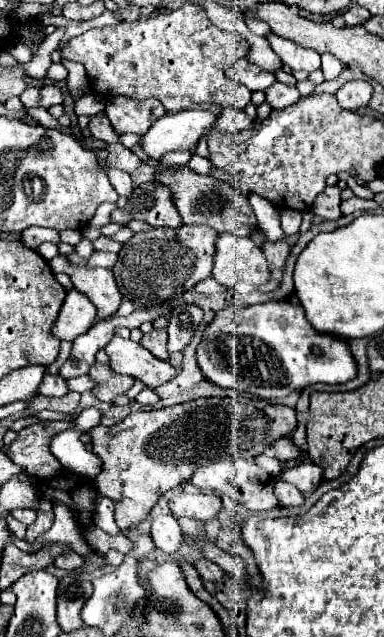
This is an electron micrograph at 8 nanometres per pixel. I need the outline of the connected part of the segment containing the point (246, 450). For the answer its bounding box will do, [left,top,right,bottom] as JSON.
[88,396,296,532]

